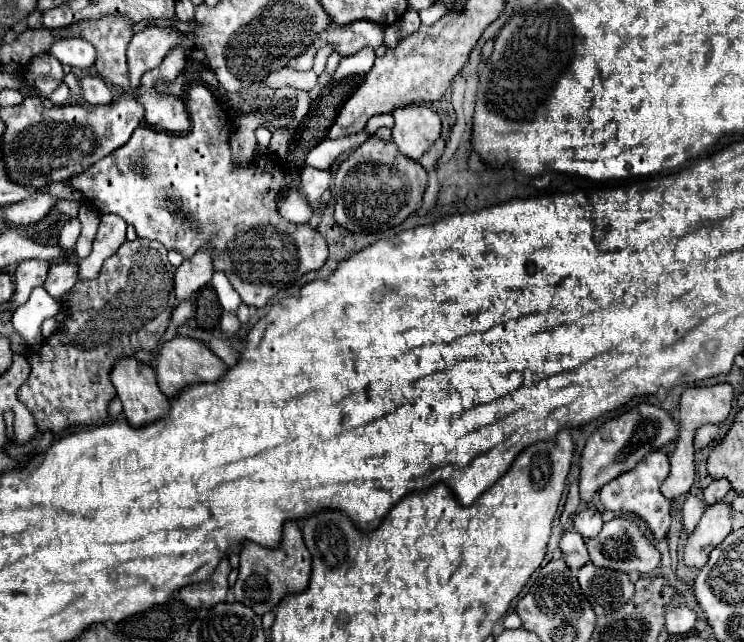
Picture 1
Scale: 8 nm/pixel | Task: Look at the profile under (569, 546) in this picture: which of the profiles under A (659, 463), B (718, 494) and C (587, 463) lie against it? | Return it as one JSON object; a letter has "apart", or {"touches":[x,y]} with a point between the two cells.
{"A":"apart","B":"apart","C":"apart"}

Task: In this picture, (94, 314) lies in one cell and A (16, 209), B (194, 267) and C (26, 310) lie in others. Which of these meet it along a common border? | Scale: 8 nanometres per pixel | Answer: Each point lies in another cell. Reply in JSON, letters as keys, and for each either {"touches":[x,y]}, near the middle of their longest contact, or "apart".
{"A":"apart","B":{"touches":[174,286]},"C":{"touches":[35,349]}}

